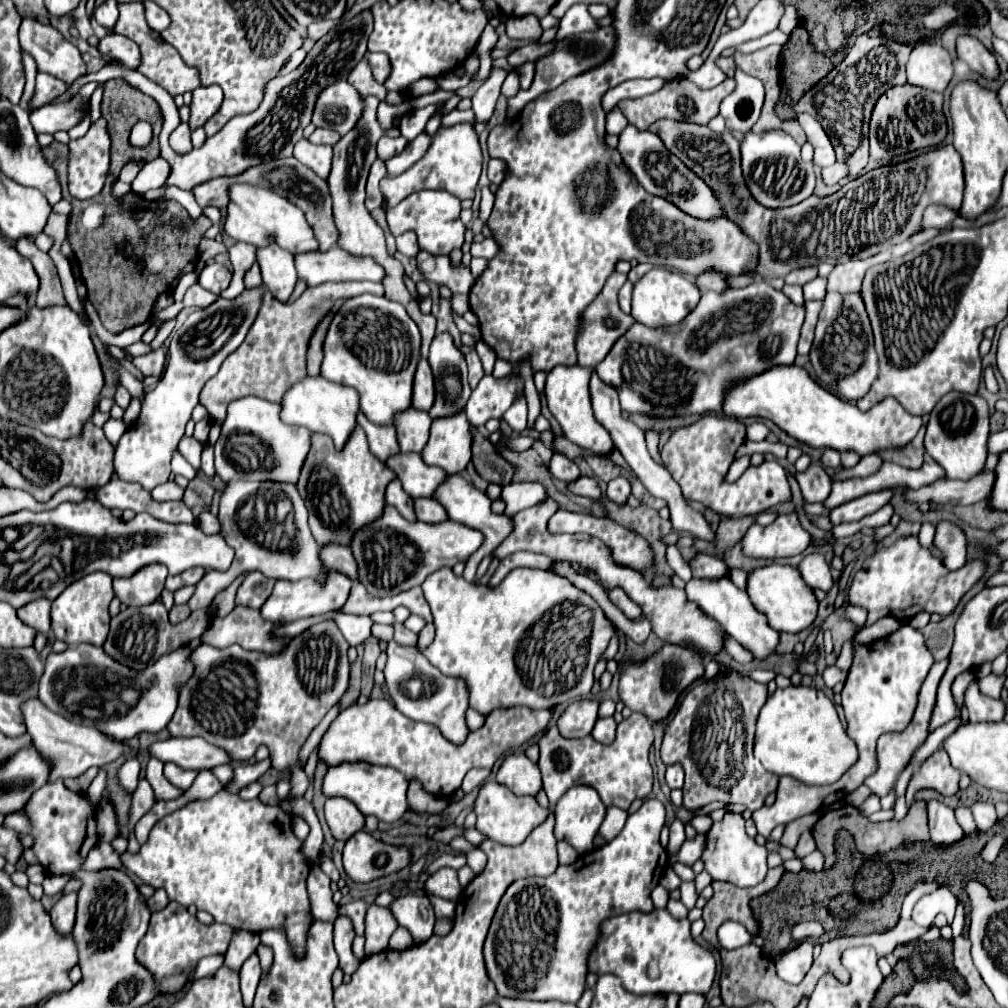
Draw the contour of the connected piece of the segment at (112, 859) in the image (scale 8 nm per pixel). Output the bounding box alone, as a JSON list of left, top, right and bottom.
[81,838,121,872]

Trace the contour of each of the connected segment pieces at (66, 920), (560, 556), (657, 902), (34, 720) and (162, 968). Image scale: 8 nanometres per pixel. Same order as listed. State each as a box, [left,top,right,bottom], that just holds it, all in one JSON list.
[[51,892,77,934],[491,498,725,656],[651,886,669,908],[21,698,127,780],[137,902,233,994]]

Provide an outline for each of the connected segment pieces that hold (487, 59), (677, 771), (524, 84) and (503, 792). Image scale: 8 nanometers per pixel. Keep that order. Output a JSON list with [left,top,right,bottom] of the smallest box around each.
[[475,24,497,80],[667,764,683,788],[513,62,533,90],[475,780,549,846]]

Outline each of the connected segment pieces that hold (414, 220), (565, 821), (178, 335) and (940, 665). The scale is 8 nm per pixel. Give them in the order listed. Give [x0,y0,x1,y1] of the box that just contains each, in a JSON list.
[[387,190,465,254],[555,788,605,854],[115,286,265,490],[865,658,949,796]]

